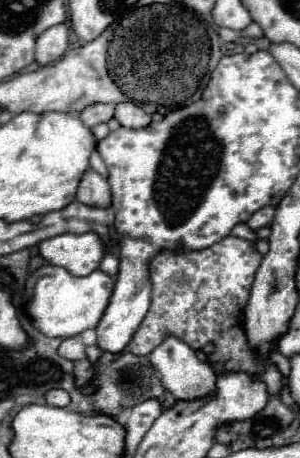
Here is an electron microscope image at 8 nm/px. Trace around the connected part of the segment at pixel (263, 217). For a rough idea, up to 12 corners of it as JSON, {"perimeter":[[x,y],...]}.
{"perimeter":[[272,206],[252,214],[246,224],[256,232],[274,218]]}

